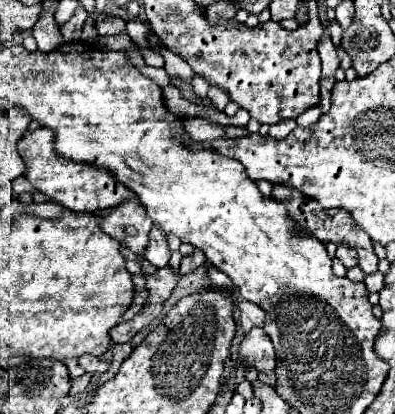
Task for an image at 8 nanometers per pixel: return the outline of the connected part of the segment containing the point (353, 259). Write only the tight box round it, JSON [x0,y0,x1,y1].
[337,243,357,267]

